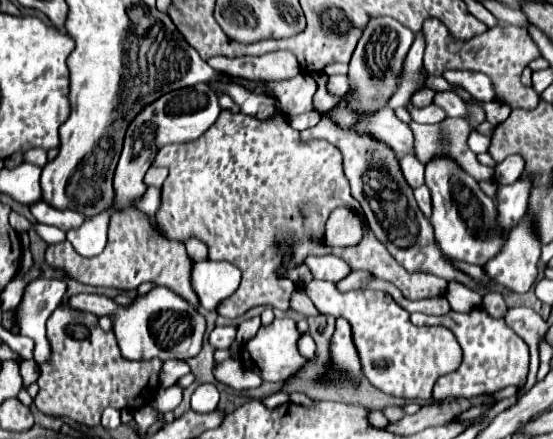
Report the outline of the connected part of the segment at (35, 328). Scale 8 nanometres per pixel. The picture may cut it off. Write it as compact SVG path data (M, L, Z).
M36 279L32 281L18 309L20 333L34 341L34 361L38 365L50 361L50 343L46 337L46 321L52 311L64 301L66 283L60 279Z

